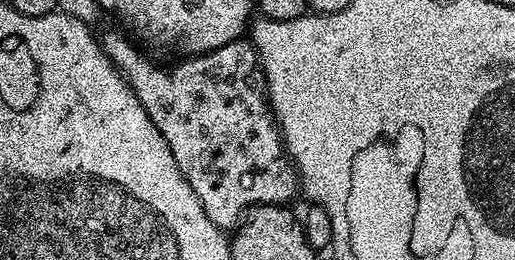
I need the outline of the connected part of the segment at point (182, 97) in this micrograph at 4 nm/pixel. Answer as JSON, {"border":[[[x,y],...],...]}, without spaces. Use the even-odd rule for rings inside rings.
{"border":[[[118,31],[100,33],[101,48],[107,54],[107,58],[117,68],[118,74],[131,86],[131,90],[139,98],[143,110],[147,110],[147,114],[151,118],[151,122],[155,122],[159,134],[163,134],[167,146],[171,146],[171,155],[175,158],[175,166],[179,166],[183,178],[187,178],[187,186],[191,186],[191,190],[195,190],[195,198],[199,198],[207,218],[211,218],[211,222],[215,222],[217,228],[222,230],[232,229],[241,223],[245,213],[249,209],[254,208],[256,204],[280,204],[285,206],[290,203],[289,199],[293,195],[295,197],[298,195],[299,181],[297,179],[297,170],[293,167],[293,161],[289,159],[285,151],[285,144],[281,141],[281,130],[277,127],[273,113],[269,110],[269,98],[265,90],[265,74],[261,71],[261,62],[257,59],[257,52],[253,49],[252,43],[238,38],[210,52],[178,59],[176,62],[170,63],[173,64],[170,68],[164,68],[163,65],[156,64],[158,62],[156,59],[146,55],[124,31]]]}

